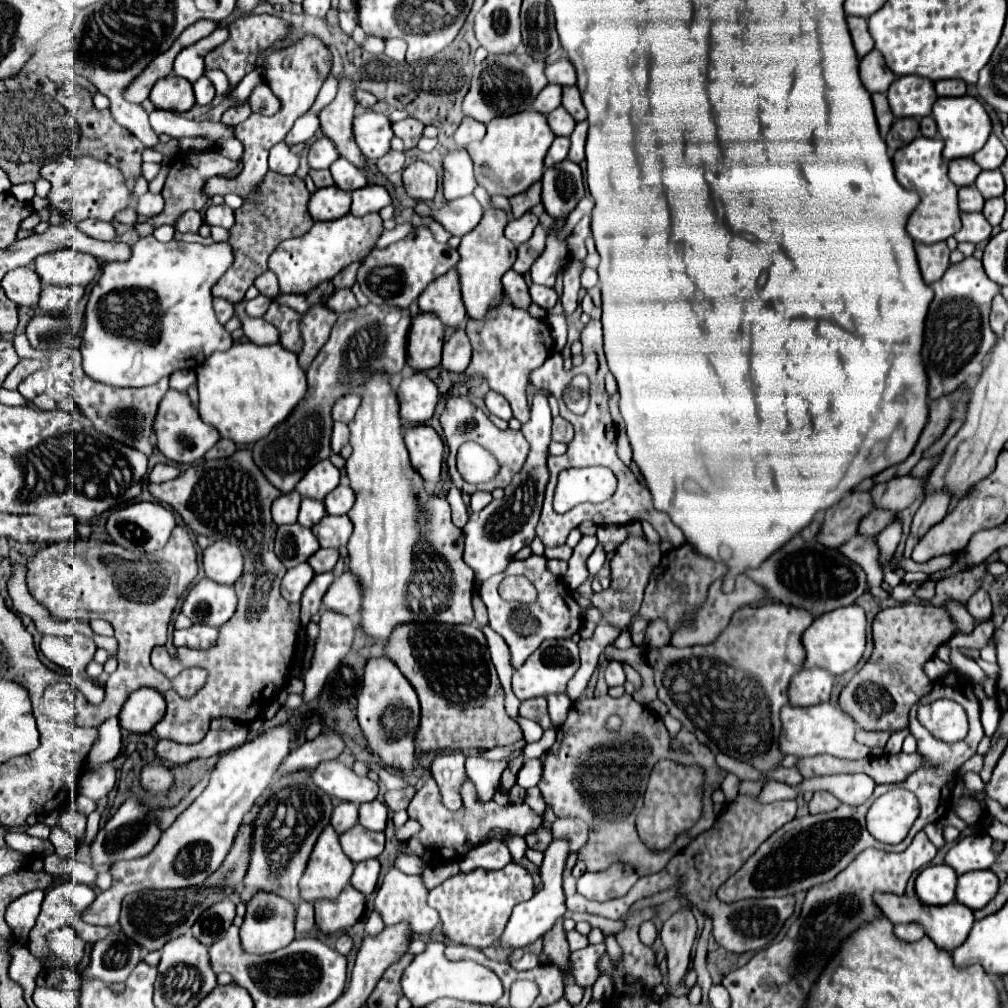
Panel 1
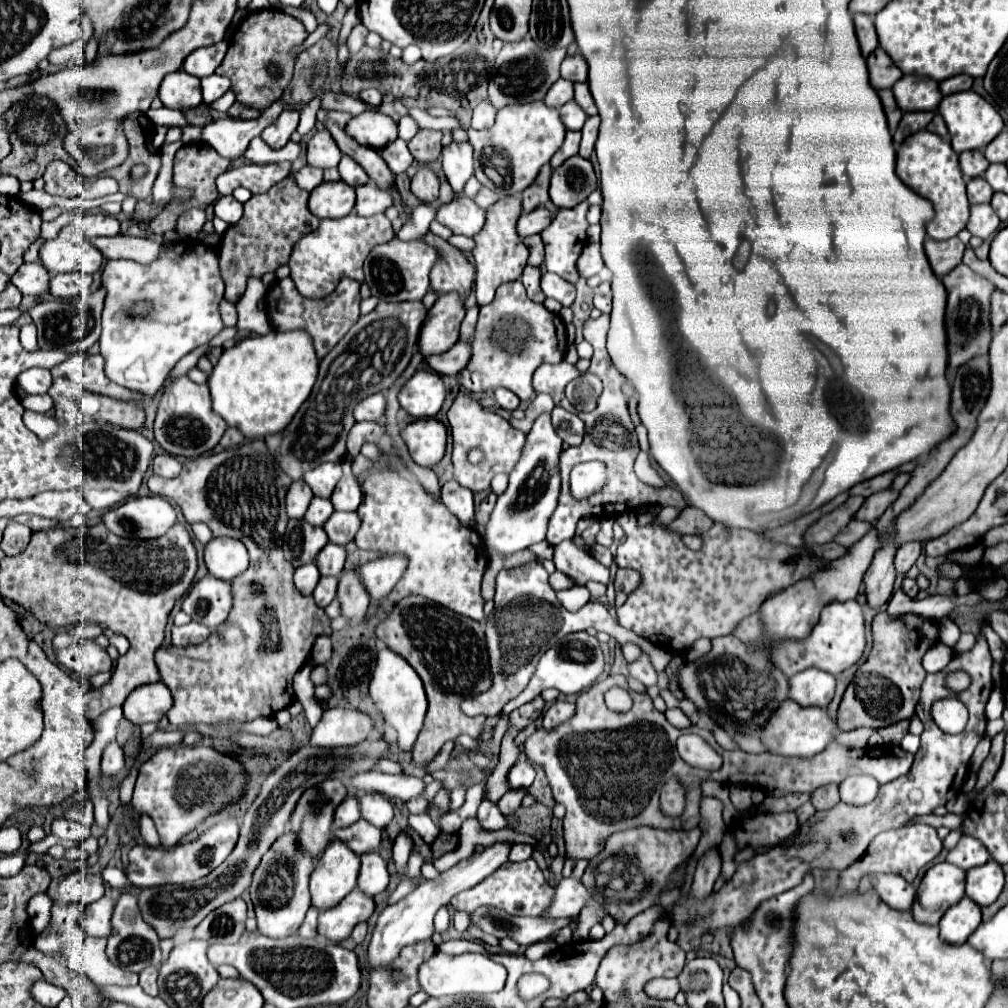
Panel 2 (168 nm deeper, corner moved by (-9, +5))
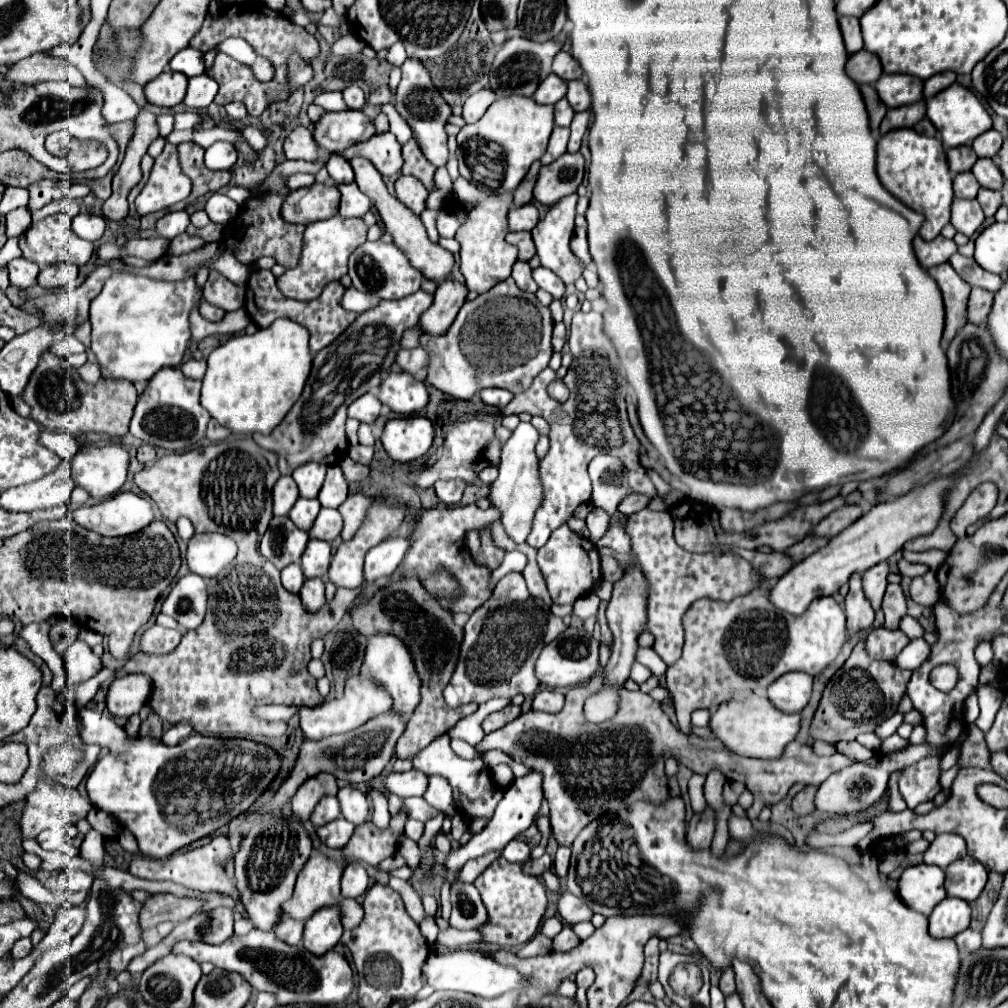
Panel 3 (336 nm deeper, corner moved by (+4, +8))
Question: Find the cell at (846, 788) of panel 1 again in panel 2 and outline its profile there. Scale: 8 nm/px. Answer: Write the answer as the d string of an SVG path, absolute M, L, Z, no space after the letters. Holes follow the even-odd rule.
M851 775L839 785L841 801L849 805L865 805L877 797L879 783L871 775Z

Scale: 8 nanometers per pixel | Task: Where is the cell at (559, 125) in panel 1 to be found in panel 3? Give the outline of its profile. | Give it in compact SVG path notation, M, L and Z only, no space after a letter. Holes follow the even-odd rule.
M562 98L560 102L556 102L554 110L556 110L556 126L570 126L570 122L574 118L574 110L568 104L568 100Z

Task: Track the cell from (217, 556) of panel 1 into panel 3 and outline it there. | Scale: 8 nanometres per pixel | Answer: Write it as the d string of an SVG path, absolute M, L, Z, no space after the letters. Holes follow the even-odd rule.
M218 532L194 534L188 542L188 568L202 578L216 576L222 568L226 568L236 558L236 542Z

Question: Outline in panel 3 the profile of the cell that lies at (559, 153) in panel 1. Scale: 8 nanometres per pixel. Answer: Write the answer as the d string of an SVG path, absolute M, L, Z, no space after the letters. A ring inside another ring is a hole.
M554 126L554 132L552 132L552 136L550 136L548 150L546 150L546 154L540 158L540 162L542 162L542 164L552 164L556 158L560 158L560 156L566 152L568 138L570 138L570 128Z

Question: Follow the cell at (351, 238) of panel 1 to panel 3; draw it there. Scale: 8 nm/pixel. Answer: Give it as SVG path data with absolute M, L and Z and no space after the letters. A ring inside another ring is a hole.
M338 214L334 218L324 220L324 222L320 220L320 222L308 224L306 232L304 232L304 246L302 246L300 264L292 270L286 270L276 280L278 290L286 298L294 298L294 300L318 298L328 282L340 280L348 272L348 258L360 244L366 242L366 230L368 228L362 222L362 218L342 218Z

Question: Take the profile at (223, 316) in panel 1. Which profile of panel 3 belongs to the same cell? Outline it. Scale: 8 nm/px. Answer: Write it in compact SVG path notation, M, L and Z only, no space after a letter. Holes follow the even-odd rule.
M202 300L202 302L200 302L200 314L202 314L206 320L210 320L210 322L218 322L218 320L222 320L222 318L224 318L224 314L226 314L226 312Z

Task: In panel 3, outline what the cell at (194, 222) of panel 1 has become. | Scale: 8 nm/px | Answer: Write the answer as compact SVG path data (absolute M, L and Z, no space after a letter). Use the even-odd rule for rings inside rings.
M180 210L180 212L168 212L166 216L162 216L158 222L156 222L156 232L158 236L162 238L176 238L178 234L182 234L190 224L190 216L186 210Z

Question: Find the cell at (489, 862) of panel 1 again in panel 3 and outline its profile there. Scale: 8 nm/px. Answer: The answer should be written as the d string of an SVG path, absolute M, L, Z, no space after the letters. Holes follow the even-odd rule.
M510 840L506 844L506 848L502 850L502 856L508 860L508 862L526 862L530 858L530 846L524 842L524 840Z

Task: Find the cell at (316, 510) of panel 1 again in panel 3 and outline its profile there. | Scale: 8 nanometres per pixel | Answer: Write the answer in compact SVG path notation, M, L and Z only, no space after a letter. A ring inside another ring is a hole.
M298 498L298 502L292 506L288 518L300 528L300 530L310 530L316 516L320 512L320 502L318 500L308 500L308 498Z

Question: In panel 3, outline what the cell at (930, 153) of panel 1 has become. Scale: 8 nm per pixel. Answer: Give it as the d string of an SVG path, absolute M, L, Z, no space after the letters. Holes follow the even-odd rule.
M912 128L890 130L878 138L876 150L876 172L882 186L898 198L904 206L914 212L924 214L924 224L920 236L924 240L934 240L940 230L950 222L950 204L954 198L952 192L952 174L946 162L946 152L938 138L918 134Z

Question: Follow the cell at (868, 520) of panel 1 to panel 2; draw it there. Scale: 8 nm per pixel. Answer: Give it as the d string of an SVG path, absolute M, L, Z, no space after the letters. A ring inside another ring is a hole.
M853 519L853 521L849 523L849 527L845 527L845 531L841 531L841 535L837 535L835 541L841 543L841 545L845 545L845 547L851 547L851 545L855 545L871 527L873 527L873 525L867 523L867 521Z

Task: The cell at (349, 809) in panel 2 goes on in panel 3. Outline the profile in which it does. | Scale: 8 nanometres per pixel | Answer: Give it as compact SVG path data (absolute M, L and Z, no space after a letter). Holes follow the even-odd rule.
M324 796L320 800L320 804L314 808L310 822L314 828L318 828L318 826L324 826L324 824L336 820L338 816L340 816L340 806L338 806L336 796Z

